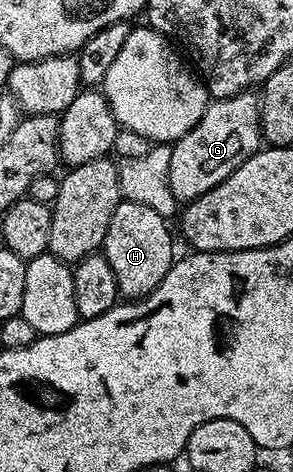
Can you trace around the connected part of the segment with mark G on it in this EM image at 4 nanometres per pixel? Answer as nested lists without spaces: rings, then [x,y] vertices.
[[[255,91],[212,100],[196,125],[171,145],[170,190],[174,190],[174,198],[187,202],[206,194],[206,190],[214,190],[261,147],[260,96]]]

